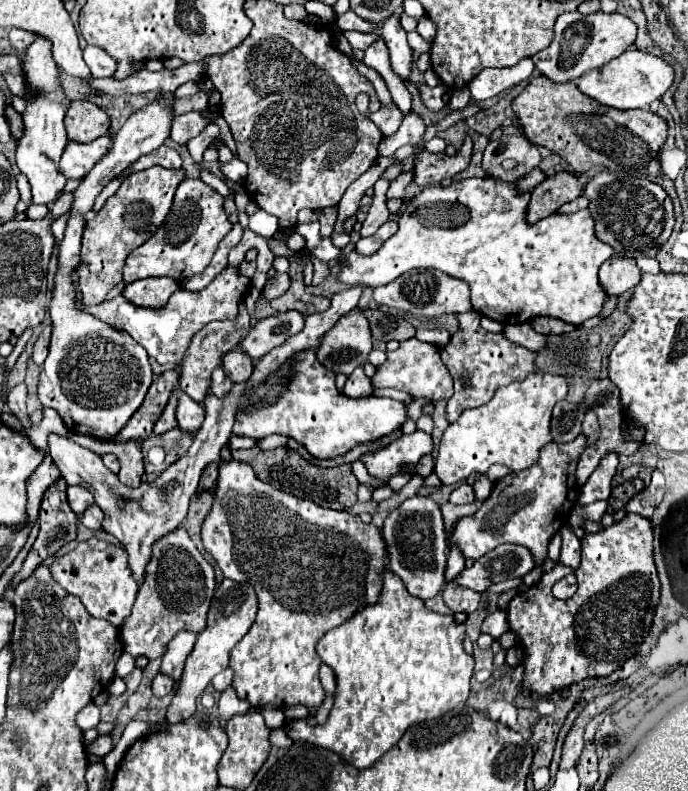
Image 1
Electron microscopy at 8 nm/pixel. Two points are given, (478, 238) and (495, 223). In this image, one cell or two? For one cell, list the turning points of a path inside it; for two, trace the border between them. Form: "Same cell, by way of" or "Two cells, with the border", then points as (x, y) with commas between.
Same cell, by way of (483, 228)

